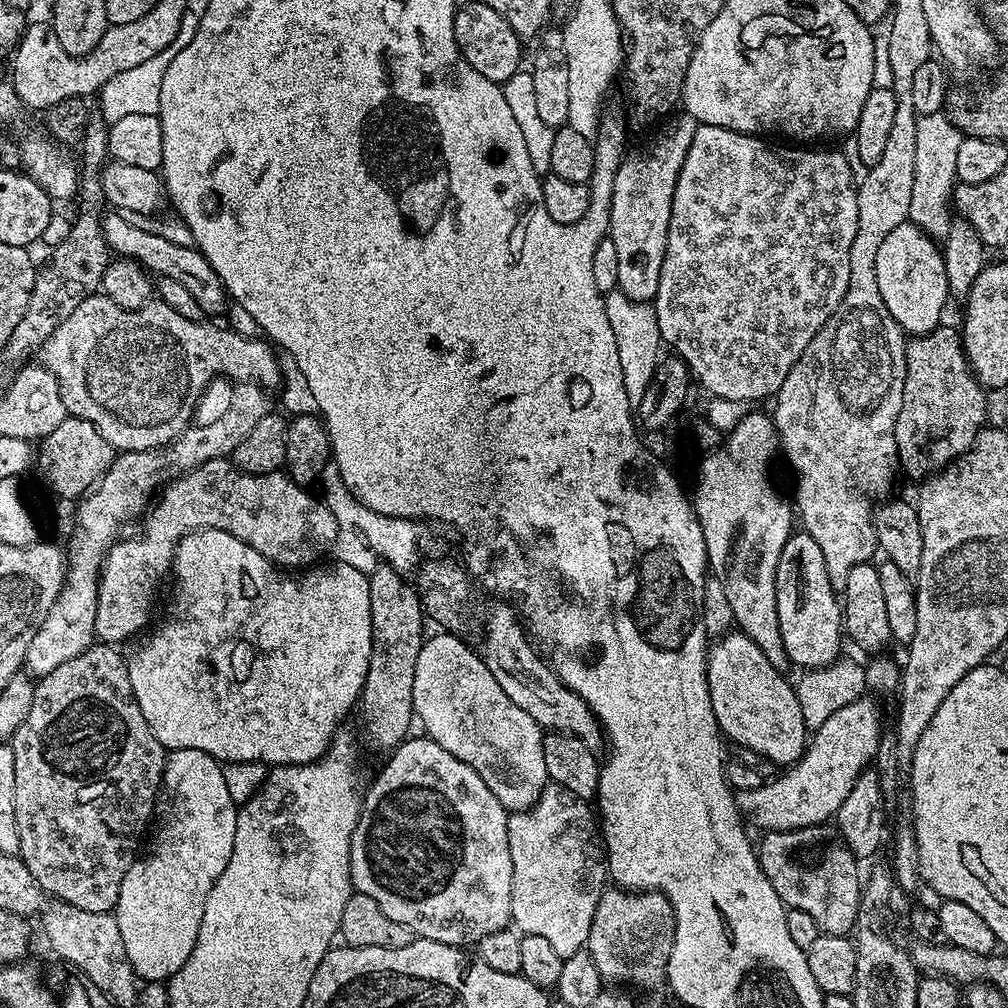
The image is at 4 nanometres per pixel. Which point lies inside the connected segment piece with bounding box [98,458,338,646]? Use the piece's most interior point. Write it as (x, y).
(272, 514)

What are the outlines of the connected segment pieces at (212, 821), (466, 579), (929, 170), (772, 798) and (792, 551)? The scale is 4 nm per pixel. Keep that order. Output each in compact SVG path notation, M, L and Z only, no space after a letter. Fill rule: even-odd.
M174 748L167 753L154 813L156 837L152 840L152 849L148 853L145 851L132 863L130 870L126 870L114 909L118 930L122 930L122 946L126 946L126 958L141 981L167 982L186 966L196 945L198 926L202 926L206 898L222 870L226 870L226 862L230 862L234 850L237 811L238 805L230 798L230 789L226 787L221 761L202 750L189 748Z
M438 556L423 559L415 569L415 576L415 585L421 592L421 607L425 615L438 624L436 626L439 629L460 639L470 638L472 634L479 635L483 631L485 607L474 592L475 587L467 569L458 560L457 562L448 558L440 560Z
M943 111L919 117L916 129L918 134L914 138L914 146L920 144L920 136L928 136L928 132L932 132L932 148L924 148L924 168L914 168L914 190L910 194L908 220L917 224L929 236L944 238L954 219L950 211L950 201L958 183L958 146L962 146L965 133Z
M861 698L850 702L850 706L842 706L814 729L808 747L794 766L754 790L736 792L741 817L767 832L789 832L831 821L842 802L846 802L846 794L850 794L856 779L875 761L882 729L880 708L874 701Z
M797 531L782 544L776 567L776 605L782 646L793 665L796 663L800 670L811 670L835 662L841 655L842 604L830 582L830 574L826 574L822 546L806 531Z

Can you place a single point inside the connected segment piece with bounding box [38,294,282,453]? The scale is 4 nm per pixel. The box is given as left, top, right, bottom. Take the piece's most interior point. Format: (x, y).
(136, 376)

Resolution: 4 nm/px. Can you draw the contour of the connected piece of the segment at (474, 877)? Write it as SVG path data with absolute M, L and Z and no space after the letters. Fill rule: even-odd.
M421 738L421 740L405 739L391 753L392 756L384 764L384 769L376 776L376 781L369 786L368 792L363 793L360 806L360 817L356 823L356 829L350 842L350 874L352 886L355 891L366 894L382 906L382 910L394 922L402 922L421 940L433 940L443 944L455 944L457 946L472 946L477 940L486 938L486 934L494 934L496 930L509 927L512 918L512 899L510 898L510 886L512 885L512 863L510 862L510 842L508 841L509 811L490 794L490 786L478 778L478 774L466 762L454 758L450 750L442 750L438 742Z

